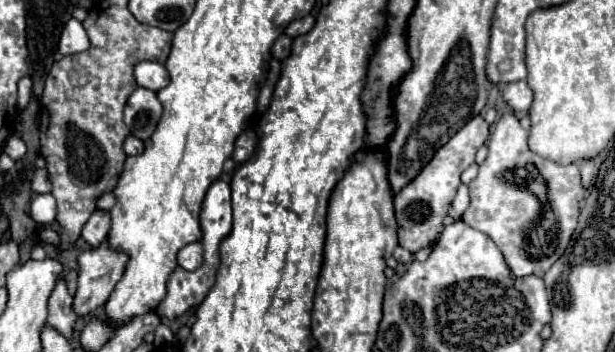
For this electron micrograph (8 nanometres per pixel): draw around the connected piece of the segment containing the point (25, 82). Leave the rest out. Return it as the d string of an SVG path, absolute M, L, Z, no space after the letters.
M30 76L20 78L20 82L18 82L18 108L26 108L28 100L30 100L30 88L32 88Z

